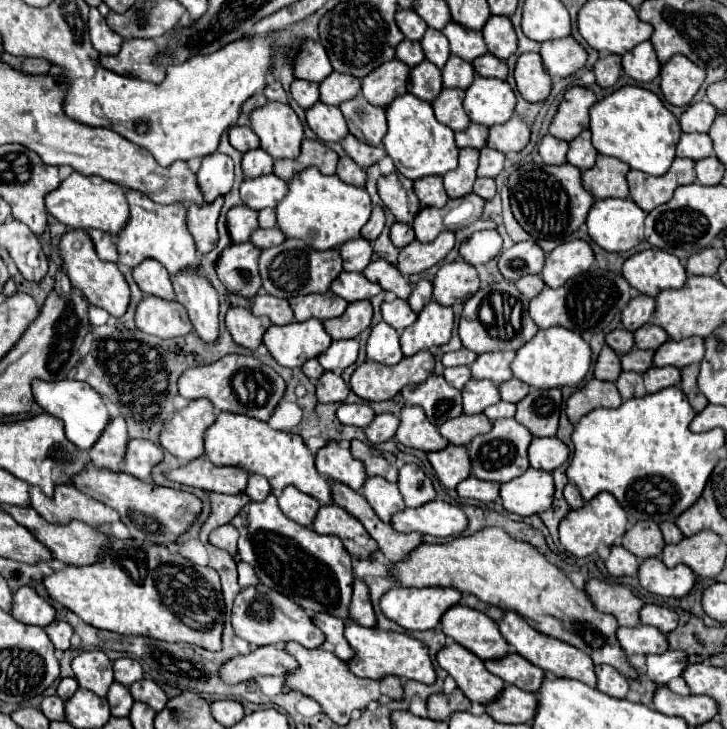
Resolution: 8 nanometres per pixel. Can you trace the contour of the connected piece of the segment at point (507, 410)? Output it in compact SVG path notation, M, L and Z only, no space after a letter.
M498 402L494 406L488 406L484 410L484 414L490 418L490 420L498 420L498 418L514 418L516 414L516 404L510 404L510 402Z

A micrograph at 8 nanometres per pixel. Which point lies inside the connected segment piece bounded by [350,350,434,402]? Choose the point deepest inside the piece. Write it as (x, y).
(372, 381)

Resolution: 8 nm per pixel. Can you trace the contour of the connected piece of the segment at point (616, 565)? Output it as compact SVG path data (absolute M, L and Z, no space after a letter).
M620 544L612 546L610 558L606 560L606 568L612 576L636 576L638 574L638 558L632 552L626 552Z

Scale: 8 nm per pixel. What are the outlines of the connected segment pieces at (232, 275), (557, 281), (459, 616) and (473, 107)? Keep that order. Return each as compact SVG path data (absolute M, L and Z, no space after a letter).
M252 242L230 244L220 252L216 272L224 288L244 298L254 298L262 292L262 278L258 272L258 256L262 250Z
M570 240L554 248L544 264L542 280L550 288L562 286L568 278L586 272L594 262L594 252L584 240Z
M456 604L454 608L448 608L440 624L446 636L482 660L502 658L510 652L510 644L500 636L498 624L470 606Z
M482 78L470 84L464 96L464 110L472 122L494 126L510 120L516 106L514 90L508 82L496 78Z

